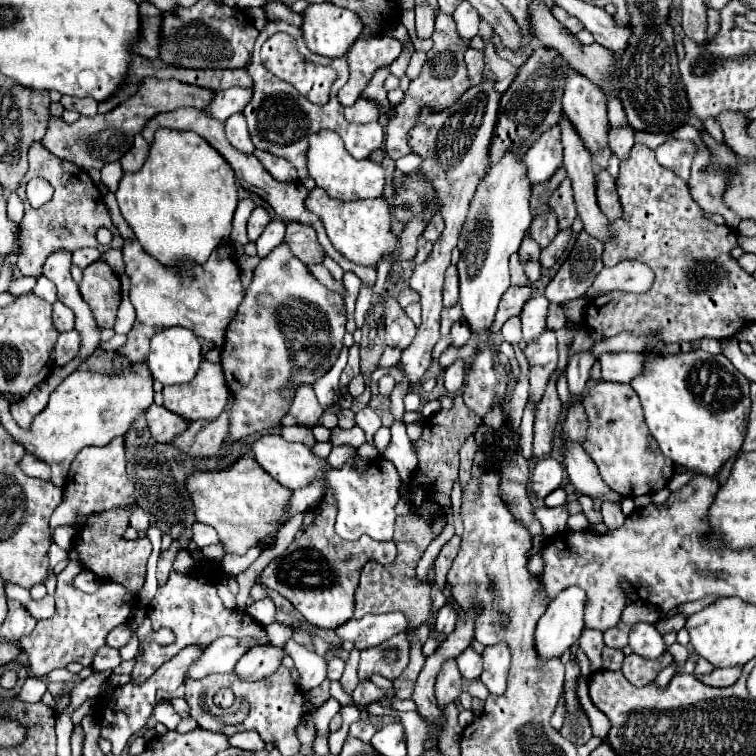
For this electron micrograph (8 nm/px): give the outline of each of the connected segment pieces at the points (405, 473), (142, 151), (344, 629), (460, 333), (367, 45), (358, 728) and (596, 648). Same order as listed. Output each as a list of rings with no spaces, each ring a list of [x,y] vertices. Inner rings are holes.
[[[395,422],[391,426],[391,432],[393,432],[393,438],[391,438],[391,444],[387,446],[387,450],[383,452],[383,456],[389,460],[393,460],[399,476],[403,482],[409,482],[411,476],[415,474],[417,470],[417,456],[413,454],[411,450],[411,440],[405,432],[405,424],[401,422]]]
[[[135,136],[135,144],[133,148],[121,158],[121,166],[125,172],[137,172],[143,164],[145,164],[145,158],[147,158],[147,152],[149,152],[149,142],[143,140],[143,136]]]
[[[391,612],[391,614],[367,614],[361,620],[349,620],[347,624],[339,626],[335,634],[341,640],[349,640],[359,652],[365,648],[375,648],[381,646],[385,640],[399,632],[407,632],[409,620],[401,612]]]
[[[459,320],[453,328],[451,328],[451,336],[453,336],[453,346],[463,346],[467,340],[469,340],[469,336],[471,336],[471,330],[467,328],[467,322],[465,320]]]
[[[373,36],[373,38],[361,38],[357,40],[351,50],[347,52],[349,62],[349,82],[339,92],[339,102],[343,106],[355,104],[363,88],[371,82],[371,76],[383,68],[389,66],[393,60],[397,60],[401,54],[399,42],[389,36]]]
[[[359,718],[357,722],[351,724],[349,736],[355,736],[355,738],[359,738],[359,740],[363,740],[363,742],[369,742],[371,736],[375,734],[375,730],[377,730],[377,728],[373,726],[373,722],[371,722],[369,718]]]
[[[583,630],[581,638],[579,638],[579,646],[583,648],[583,652],[587,654],[589,662],[591,662],[591,672],[601,670],[601,650],[603,650],[603,632],[599,630]]]

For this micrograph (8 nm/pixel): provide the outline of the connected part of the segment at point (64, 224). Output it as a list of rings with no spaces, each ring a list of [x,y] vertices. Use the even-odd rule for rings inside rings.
[[[35,142],[31,146],[31,150],[29,150],[29,170],[27,170],[25,178],[21,180],[21,184],[17,188],[17,194],[19,194],[19,198],[25,204],[25,216],[21,220],[23,238],[21,238],[19,260],[17,260],[17,266],[19,266],[23,276],[39,278],[43,274],[43,264],[45,264],[47,256],[51,252],[55,252],[55,250],[69,250],[69,252],[73,252],[77,248],[91,246],[91,248],[97,248],[97,250],[105,252],[107,248],[121,248],[123,246],[123,238],[117,232],[115,224],[111,222],[111,216],[109,216],[109,212],[105,210],[105,204],[103,204],[103,196],[101,196],[99,188],[93,184],[93,180],[89,178],[89,174],[83,168],[53,156],[39,142]],[[35,176],[41,176],[41,178],[49,180],[51,186],[55,188],[53,198],[45,206],[41,206],[37,210],[33,210],[29,206],[27,196],[25,196],[25,186]],[[99,228],[109,228],[111,230],[113,242],[109,246],[101,246],[97,242],[95,236],[97,236]]]

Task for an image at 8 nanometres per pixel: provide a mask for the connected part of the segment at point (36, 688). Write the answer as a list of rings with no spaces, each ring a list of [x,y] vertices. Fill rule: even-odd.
[[[28,677],[25,684],[23,684],[23,688],[21,688],[19,700],[23,700],[23,702],[39,702],[41,696],[45,694],[45,690],[47,690],[47,686],[45,686],[42,679]]]

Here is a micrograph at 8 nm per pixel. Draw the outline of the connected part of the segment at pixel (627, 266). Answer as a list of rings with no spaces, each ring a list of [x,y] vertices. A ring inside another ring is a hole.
[[[619,262],[613,268],[603,268],[587,292],[587,300],[611,290],[647,292],[653,284],[653,272],[641,262]]]

